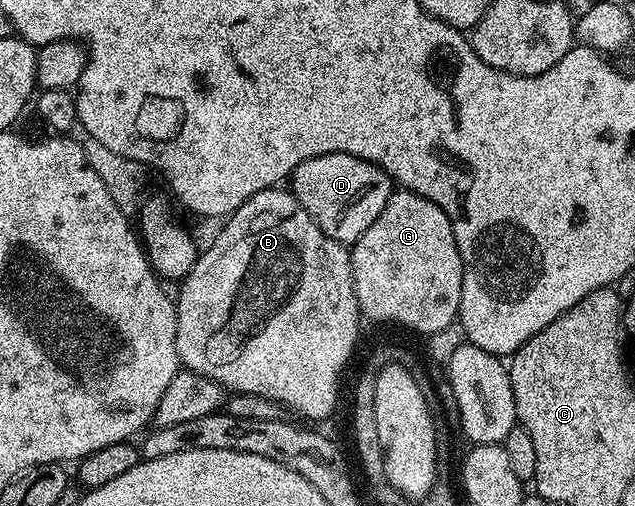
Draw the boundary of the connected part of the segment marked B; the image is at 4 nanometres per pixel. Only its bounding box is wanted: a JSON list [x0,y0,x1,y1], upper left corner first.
[176,187,360,423]

